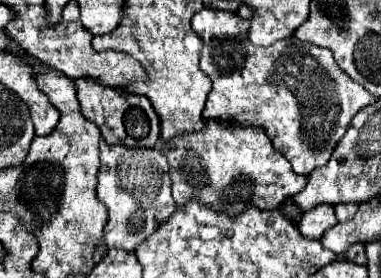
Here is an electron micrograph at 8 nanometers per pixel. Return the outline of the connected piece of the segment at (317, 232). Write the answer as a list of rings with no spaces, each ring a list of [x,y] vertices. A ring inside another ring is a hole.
[[[318,205],[318,207],[306,211],[304,215],[296,217],[296,221],[298,221],[296,223],[298,231],[310,239],[320,239],[330,227],[334,227],[338,223],[332,205]]]

